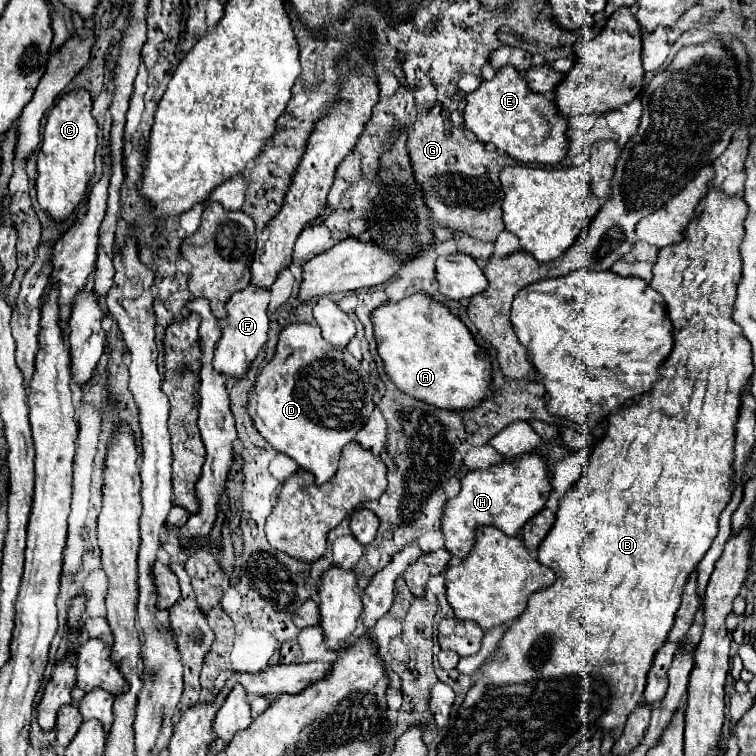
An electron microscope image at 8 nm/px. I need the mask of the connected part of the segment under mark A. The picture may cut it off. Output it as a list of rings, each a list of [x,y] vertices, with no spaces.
[[[412,294],[398,304],[386,302],[384,306],[376,308],[372,322],[378,352],[384,360],[384,370],[404,394],[410,394],[412,398],[424,400],[426,404],[444,410],[468,410],[482,404],[484,398],[492,396],[492,364],[488,352],[476,344],[470,330],[444,304],[434,302],[426,294]]]

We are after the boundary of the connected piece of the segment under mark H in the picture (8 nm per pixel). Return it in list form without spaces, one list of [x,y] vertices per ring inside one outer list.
[[[536,452],[524,454],[524,458],[504,460],[494,464],[486,470],[468,472],[462,478],[460,494],[448,500],[446,512],[442,516],[442,534],[446,536],[446,550],[456,558],[466,558],[472,550],[472,532],[478,526],[496,526],[508,536],[518,536],[522,526],[536,516],[550,492],[550,474],[548,474],[548,460]]]

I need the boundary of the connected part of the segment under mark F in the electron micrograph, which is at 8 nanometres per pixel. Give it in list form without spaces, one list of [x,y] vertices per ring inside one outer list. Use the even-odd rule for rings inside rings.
[[[248,284],[244,290],[234,292],[226,304],[226,320],[222,326],[222,338],[214,348],[214,368],[232,378],[244,376],[250,362],[258,356],[260,348],[264,348],[268,340],[268,302],[270,290],[256,288],[256,284]]]

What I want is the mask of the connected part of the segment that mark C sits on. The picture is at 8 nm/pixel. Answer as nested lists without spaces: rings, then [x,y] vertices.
[[[86,90],[68,92],[50,110],[44,126],[44,138],[38,152],[36,192],[40,208],[46,214],[50,214],[54,222],[64,222],[66,218],[70,218],[74,208],[84,200],[88,184],[94,176],[98,124],[92,118],[90,110],[92,110],[92,98]]]

